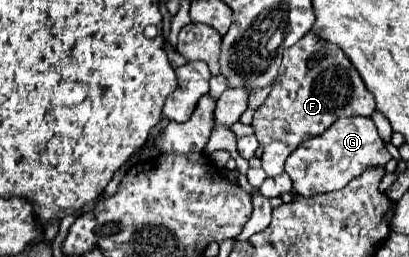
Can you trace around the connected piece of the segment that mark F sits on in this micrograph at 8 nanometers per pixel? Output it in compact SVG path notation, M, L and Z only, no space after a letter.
M306 33L302 41L286 49L282 69L272 85L266 101L254 111L252 129L264 147L262 169L268 177L284 171L286 157L306 139L324 133L340 117L372 115L376 111L374 97L366 89L354 65L336 47L322 41L316 33Z

